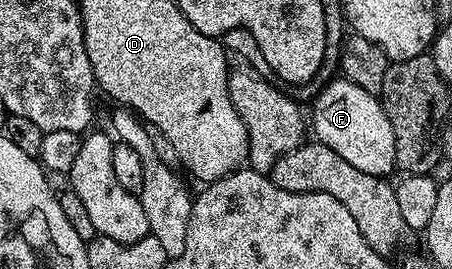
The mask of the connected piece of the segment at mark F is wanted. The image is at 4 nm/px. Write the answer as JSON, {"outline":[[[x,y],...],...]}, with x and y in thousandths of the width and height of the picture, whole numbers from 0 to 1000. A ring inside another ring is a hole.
{"outline":[[[743,286],[712,312],[706,357],[684,413],[684,457],[697,468],[695,513],[719,535],[746,584],[763,584],[781,628],[799,628],[799,643],[863,654],[874,617],[874,513],[869,472],[861,465],[861,435],[852,435],[845,379],[819,353],[808,331],[781,316],[781,301]]]}

